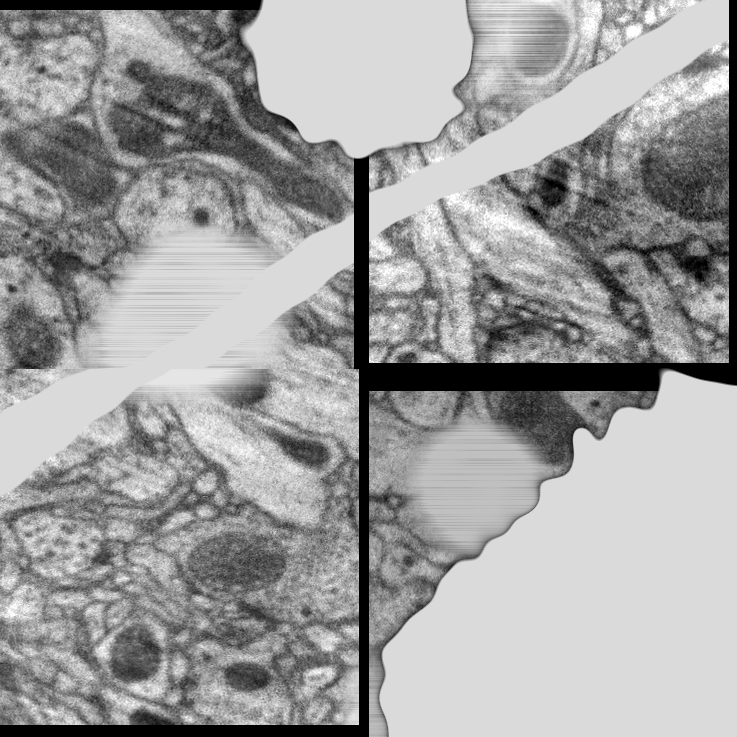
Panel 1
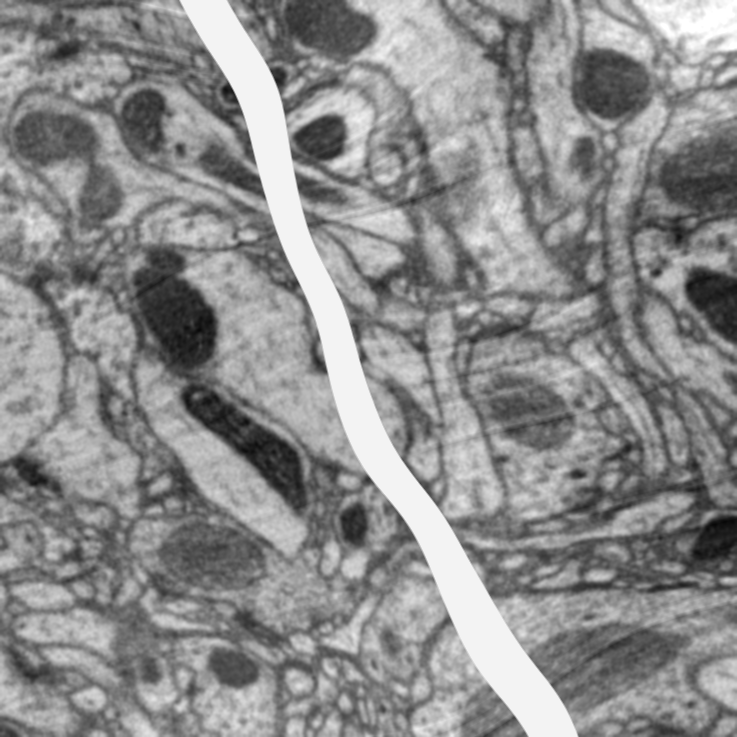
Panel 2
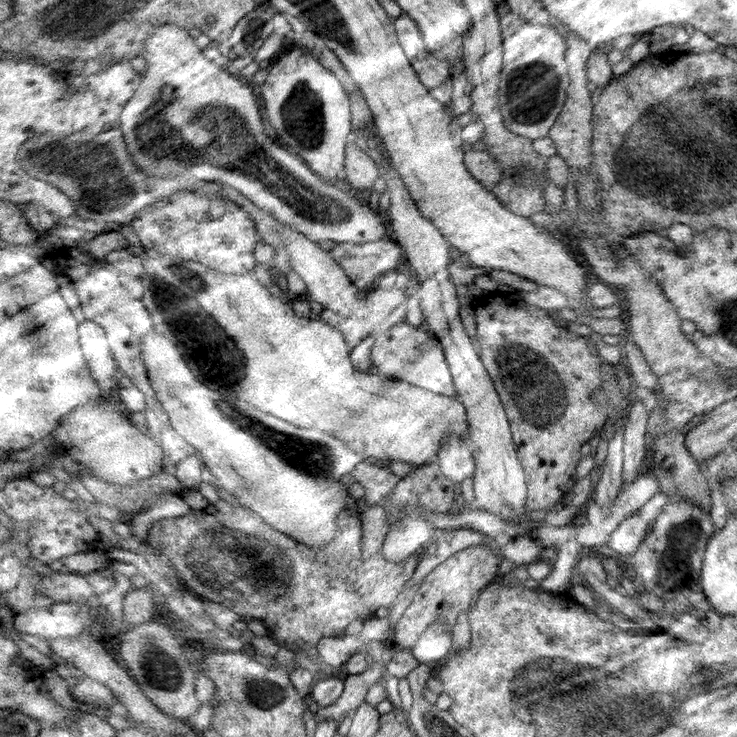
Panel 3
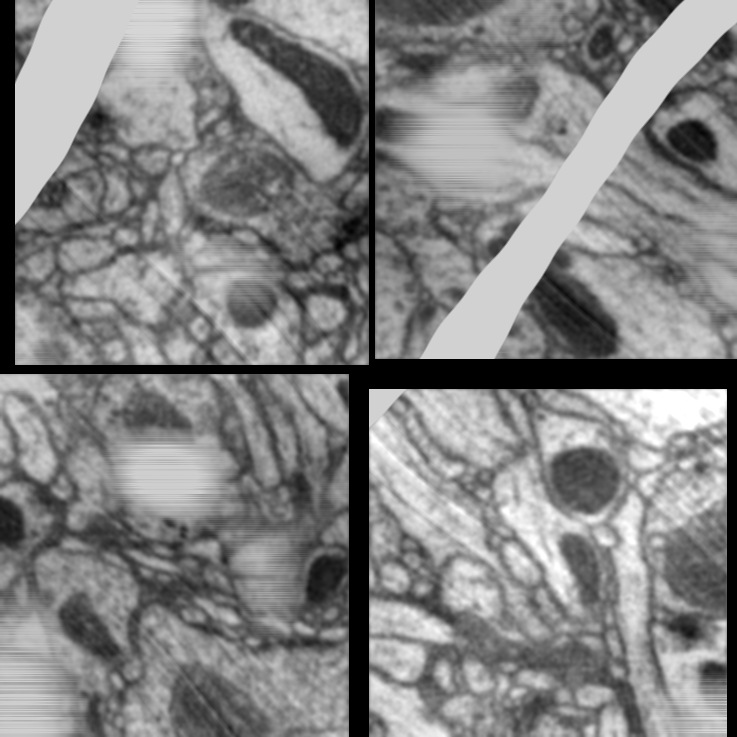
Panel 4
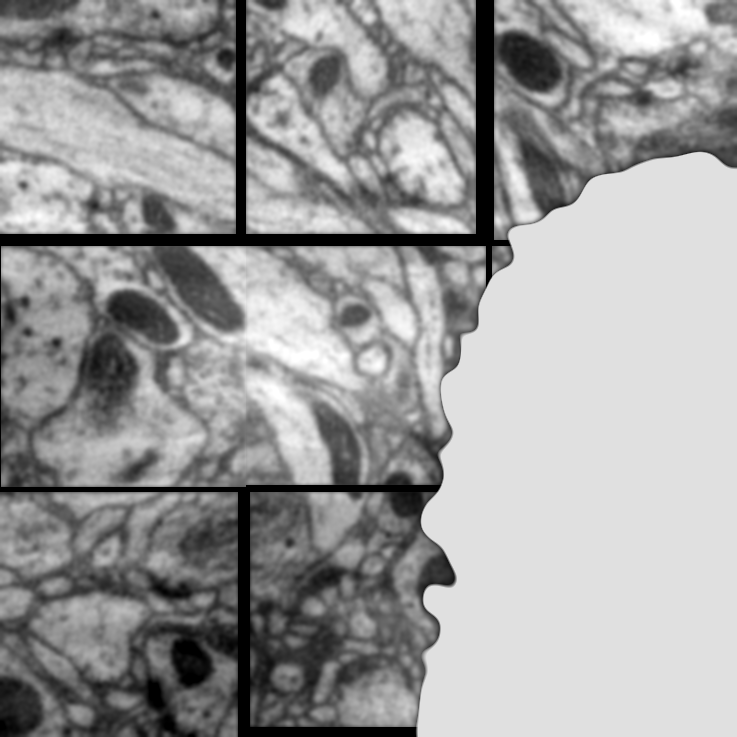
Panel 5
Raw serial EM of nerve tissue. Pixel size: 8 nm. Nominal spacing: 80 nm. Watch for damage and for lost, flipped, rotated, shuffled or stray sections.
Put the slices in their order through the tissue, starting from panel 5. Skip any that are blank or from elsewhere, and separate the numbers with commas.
5, 4, 2, 3, 1

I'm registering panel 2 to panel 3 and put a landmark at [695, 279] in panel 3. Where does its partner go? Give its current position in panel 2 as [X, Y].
[688, 267]

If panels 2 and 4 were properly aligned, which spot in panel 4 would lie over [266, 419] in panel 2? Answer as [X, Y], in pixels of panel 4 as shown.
[317, 47]

